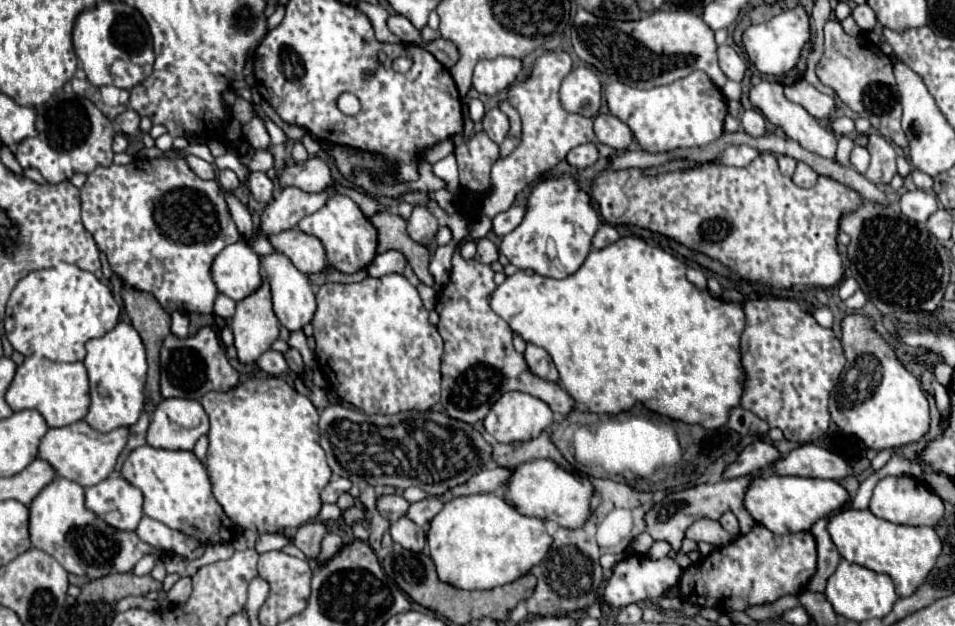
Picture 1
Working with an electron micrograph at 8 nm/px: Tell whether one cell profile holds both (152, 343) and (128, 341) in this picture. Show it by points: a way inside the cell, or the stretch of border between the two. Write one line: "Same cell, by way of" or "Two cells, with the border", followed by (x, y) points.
Two cells, with the border (131, 322), (137, 333), (141, 336), (146, 349), (148, 371), (144, 392), (144, 412)

